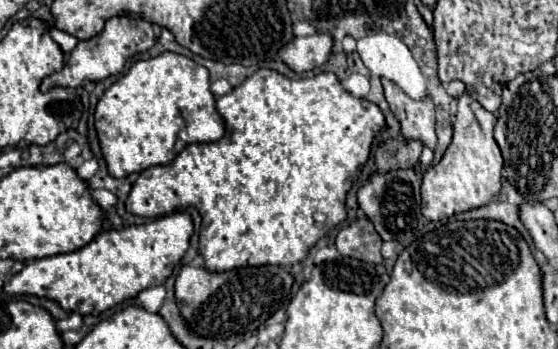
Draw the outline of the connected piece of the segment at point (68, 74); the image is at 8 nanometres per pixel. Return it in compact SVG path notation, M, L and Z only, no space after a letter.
M114 16L106 22L104 30L100 34L96 34L90 40L82 40L76 44L76 48L70 52L64 68L60 72L54 72L50 76L46 76L42 80L40 90L48 92L54 86L62 86L62 88L76 88L76 86L84 86L88 82L98 82L104 80L112 74L120 74L124 64L128 62L128 58L150 50L154 44L154 32L152 32L152 24L148 20L142 18L132 18L132 16Z

